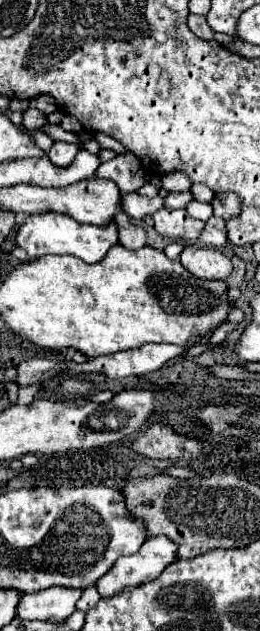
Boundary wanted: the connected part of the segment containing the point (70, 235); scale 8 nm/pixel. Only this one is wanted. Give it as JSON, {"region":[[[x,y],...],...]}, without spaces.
{"region":[[[35,213],[25,219],[25,223],[17,231],[17,245],[27,251],[29,259],[37,259],[43,255],[73,255],[83,259],[85,263],[97,263],[105,257],[105,253],[117,243],[117,225],[111,223],[107,227],[81,225],[75,219],[63,213]]]}

